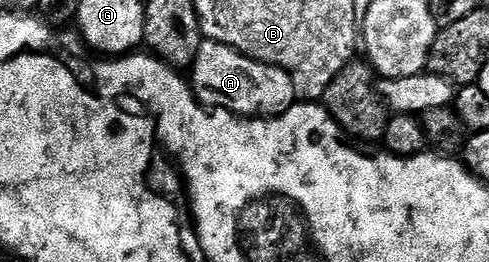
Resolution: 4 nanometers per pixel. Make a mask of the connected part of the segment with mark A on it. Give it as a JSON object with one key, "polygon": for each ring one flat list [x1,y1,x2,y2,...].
{"polygon":[[204,39,189,72,189,83,200,104,208,109,223,108,240,118,280,116,297,103,291,75,275,64,262,64,224,44]]}

